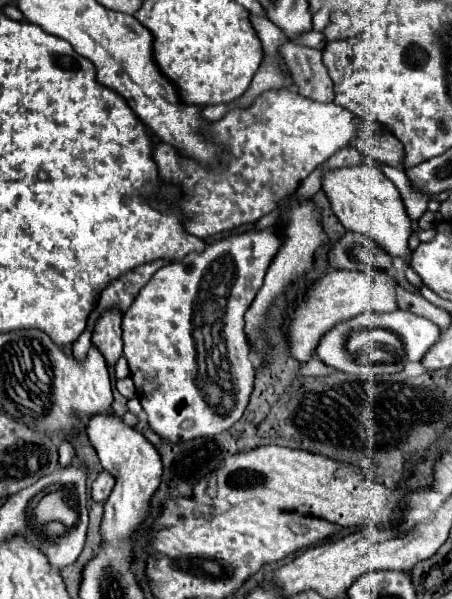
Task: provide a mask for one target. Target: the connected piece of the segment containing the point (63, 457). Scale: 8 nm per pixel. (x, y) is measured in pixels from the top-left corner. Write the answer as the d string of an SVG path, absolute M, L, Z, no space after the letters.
M62 440L60 442L60 466L68 466L74 460L74 448L70 444L70 440Z

